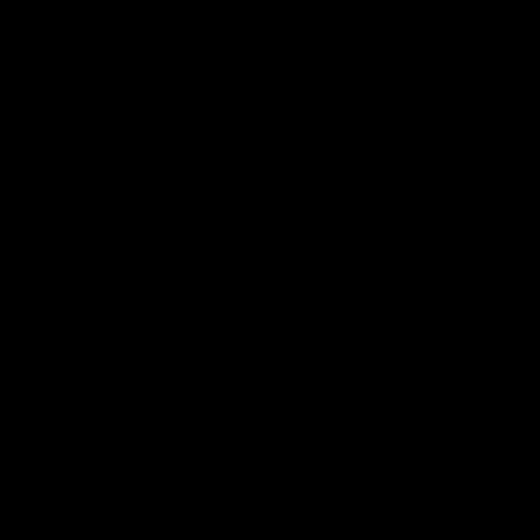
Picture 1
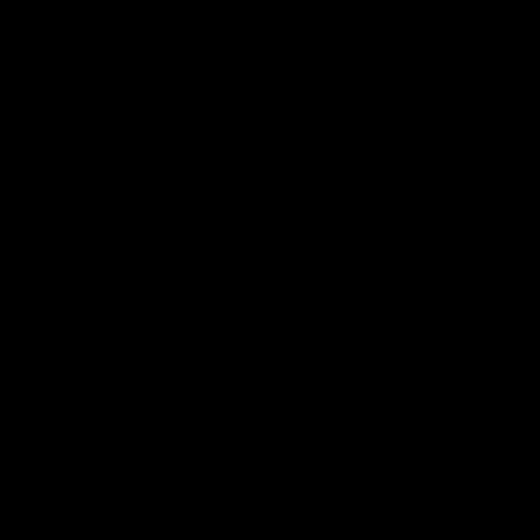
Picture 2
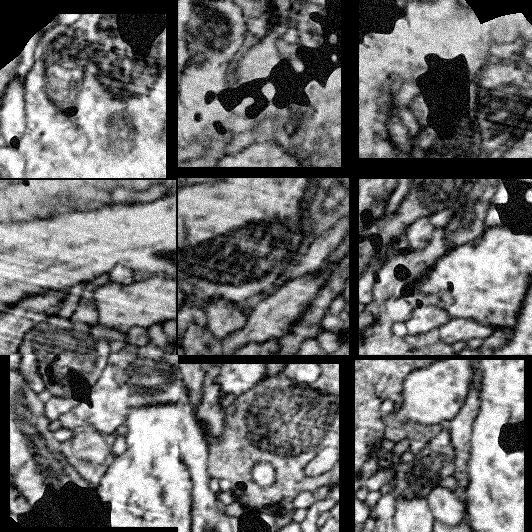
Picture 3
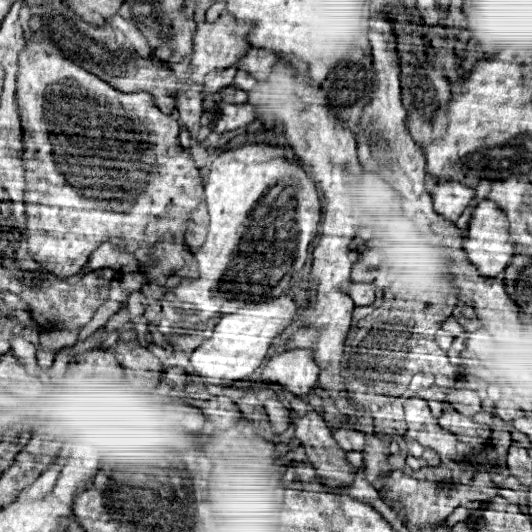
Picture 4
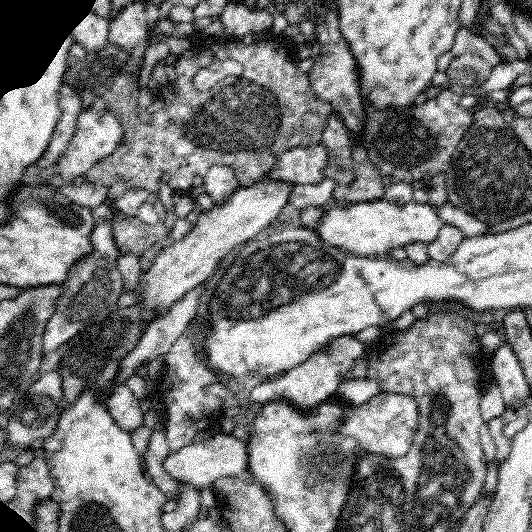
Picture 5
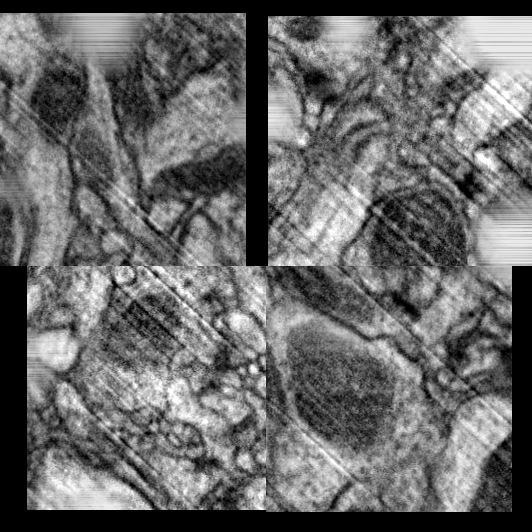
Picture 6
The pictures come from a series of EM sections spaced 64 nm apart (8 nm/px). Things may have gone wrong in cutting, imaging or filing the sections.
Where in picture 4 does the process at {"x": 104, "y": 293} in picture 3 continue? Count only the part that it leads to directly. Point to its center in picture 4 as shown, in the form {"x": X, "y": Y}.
{"x": 241, "y": 340}

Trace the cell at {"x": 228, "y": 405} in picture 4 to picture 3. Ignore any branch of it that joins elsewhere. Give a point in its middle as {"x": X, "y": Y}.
{"x": 137, "y": 337}

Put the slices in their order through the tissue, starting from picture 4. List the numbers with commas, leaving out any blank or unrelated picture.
4, 6, 5, 3

